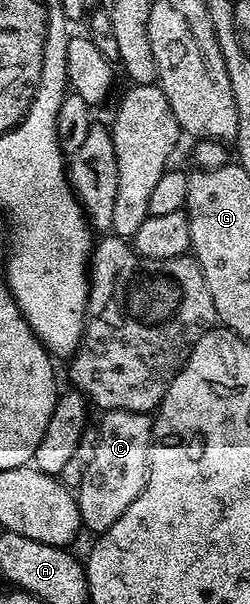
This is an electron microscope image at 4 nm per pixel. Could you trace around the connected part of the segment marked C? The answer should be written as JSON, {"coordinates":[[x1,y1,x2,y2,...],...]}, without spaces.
{"coordinates":[[107,410,98,423,98,446,94,458,83,465,84,477,80,480,80,489,74,495,80,511,80,522,92,534,110,530,122,514,126,514,130,502,142,494,148,477,148,455,152,445,153,417,146,412,134,410]]}

